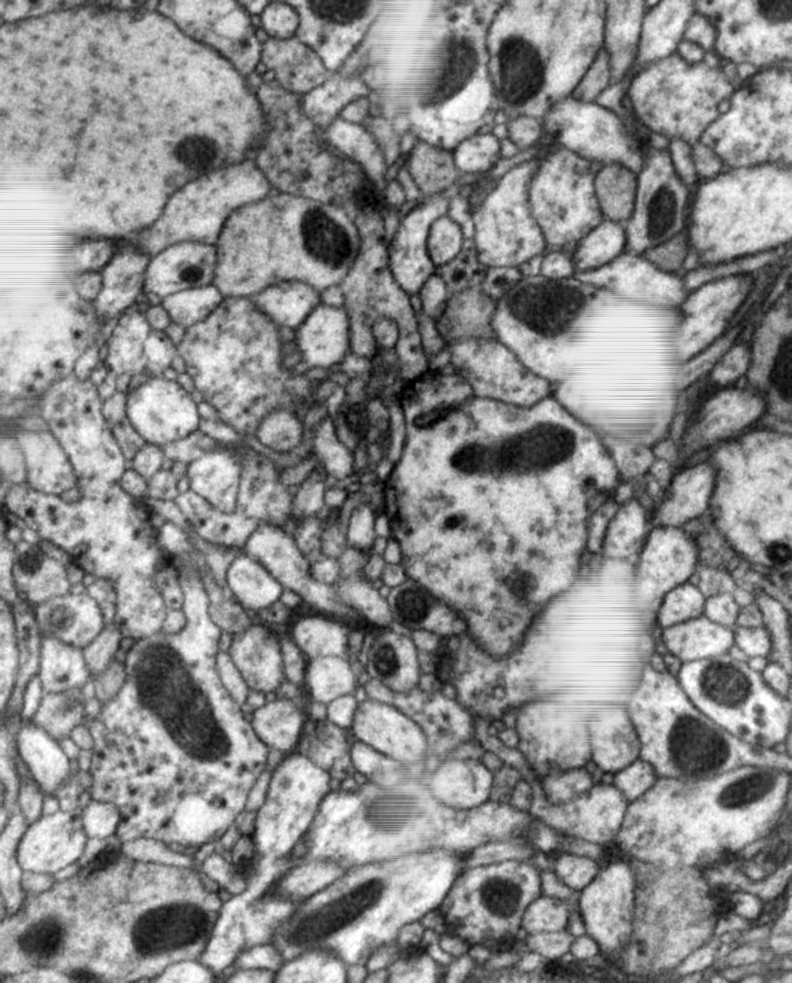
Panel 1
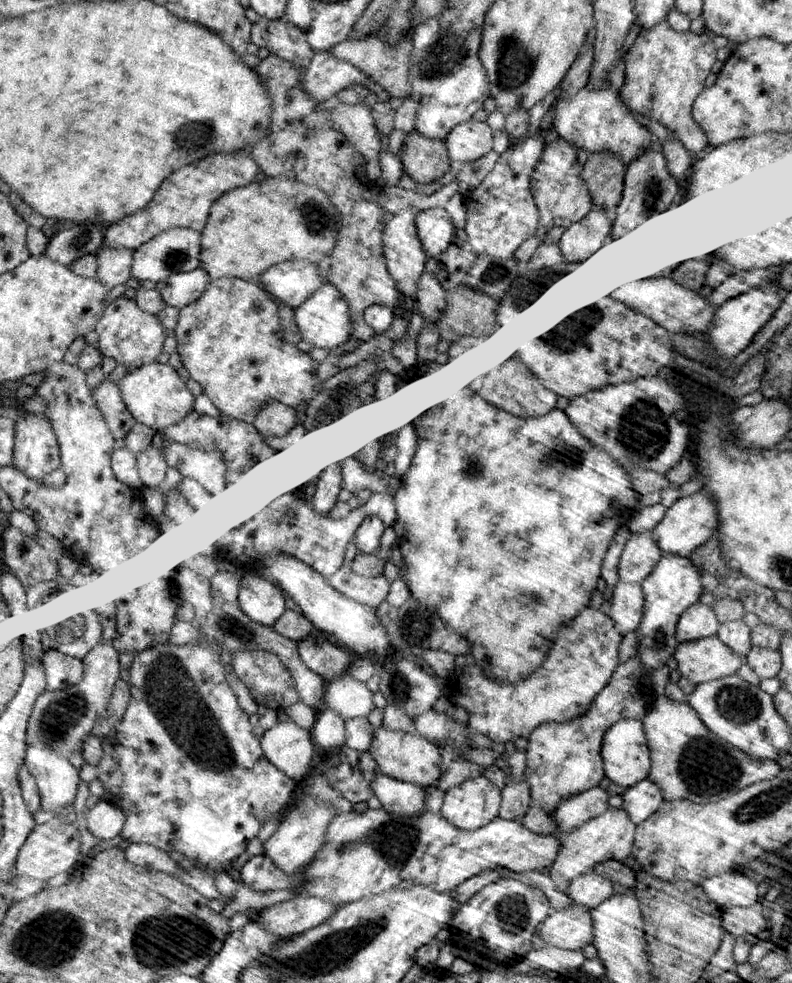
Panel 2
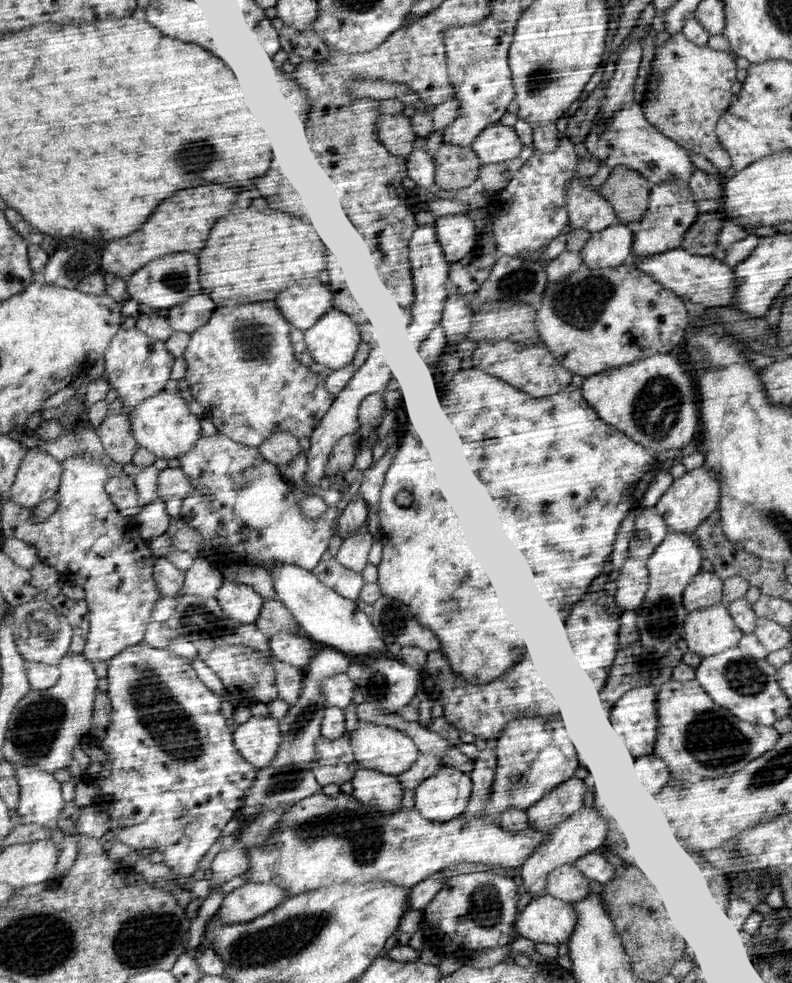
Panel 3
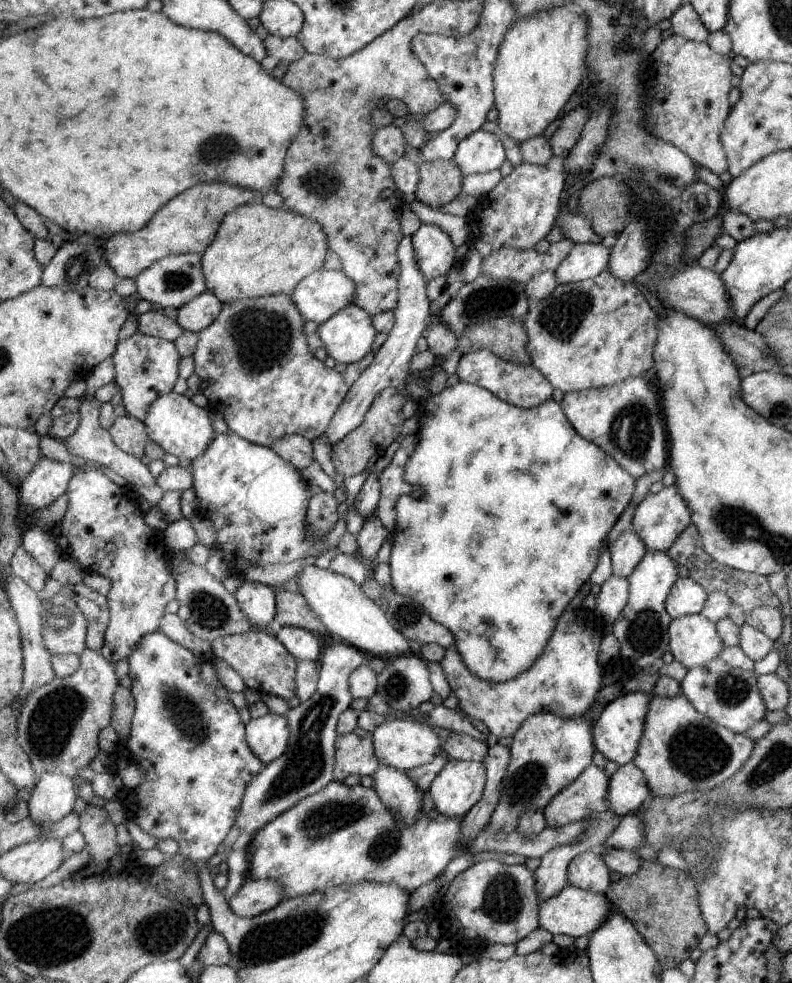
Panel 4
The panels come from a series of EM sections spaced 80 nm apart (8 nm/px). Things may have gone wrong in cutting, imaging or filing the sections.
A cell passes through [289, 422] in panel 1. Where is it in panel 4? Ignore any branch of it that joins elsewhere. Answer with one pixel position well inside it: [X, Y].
[298, 450]

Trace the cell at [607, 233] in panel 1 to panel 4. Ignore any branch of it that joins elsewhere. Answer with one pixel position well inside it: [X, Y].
[587, 260]

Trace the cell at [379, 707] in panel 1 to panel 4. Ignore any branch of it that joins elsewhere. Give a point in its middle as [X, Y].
[405, 744]

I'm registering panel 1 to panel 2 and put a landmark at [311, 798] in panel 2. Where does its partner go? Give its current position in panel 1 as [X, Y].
[297, 774]

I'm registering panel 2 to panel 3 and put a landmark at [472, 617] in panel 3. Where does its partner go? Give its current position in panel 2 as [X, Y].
[499, 625]

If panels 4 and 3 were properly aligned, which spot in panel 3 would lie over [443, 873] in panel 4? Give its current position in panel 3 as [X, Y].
[426, 882]

